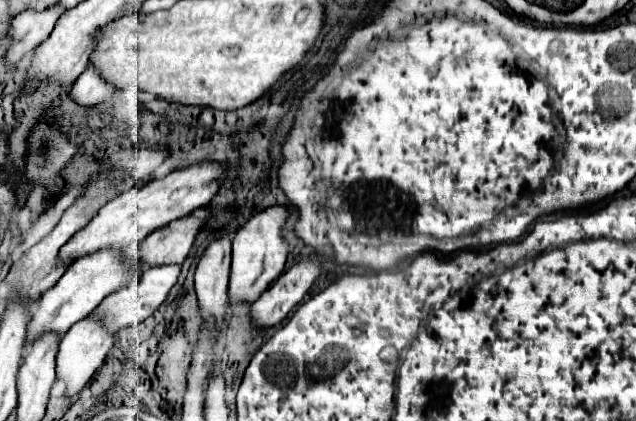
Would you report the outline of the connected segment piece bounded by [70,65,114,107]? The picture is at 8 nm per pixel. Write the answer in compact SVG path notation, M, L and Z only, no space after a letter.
M88 65L88 69L78 77L78 81L74 83L74 87L72 87L72 91L70 91L70 99L74 101L74 103L78 103L78 105L82 105L82 107L94 107L94 105L98 105L102 99L104 99L104 95L108 93L108 91L112 91L114 87L112 85L108 85L100 75L98 75L98 71L92 67L92 65Z

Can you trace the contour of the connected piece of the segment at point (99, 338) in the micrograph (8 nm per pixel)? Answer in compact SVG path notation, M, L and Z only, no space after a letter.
M88 315L86 319L78 321L68 333L60 339L58 355L56 355L56 379L62 379L66 383L64 395L72 397L78 395L84 385L90 381L90 377L96 373L96 369L104 363L106 353L114 345L114 331L108 331L100 325L100 319L94 315Z

